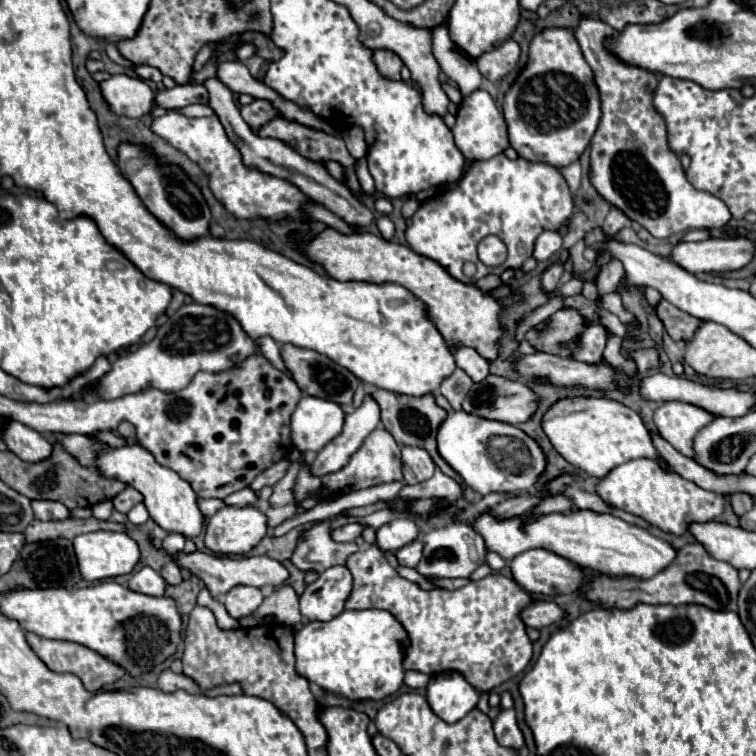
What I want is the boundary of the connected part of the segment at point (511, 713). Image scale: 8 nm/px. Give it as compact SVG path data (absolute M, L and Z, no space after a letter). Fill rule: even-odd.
M503 710L497 716L497 720L493 722L493 730L495 730L495 740L503 748L519 750L523 746L523 734L521 734L521 730L517 726L515 710Z

